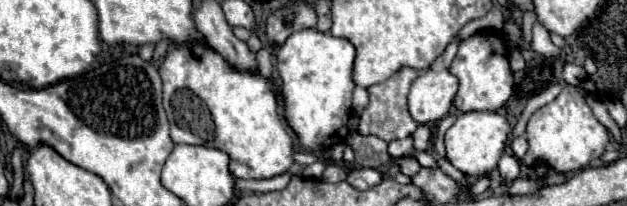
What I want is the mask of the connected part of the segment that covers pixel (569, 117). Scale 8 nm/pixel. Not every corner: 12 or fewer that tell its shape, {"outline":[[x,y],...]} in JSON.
{"outline":[[568,84],[530,116],[522,162],[570,174],[608,130]]}

